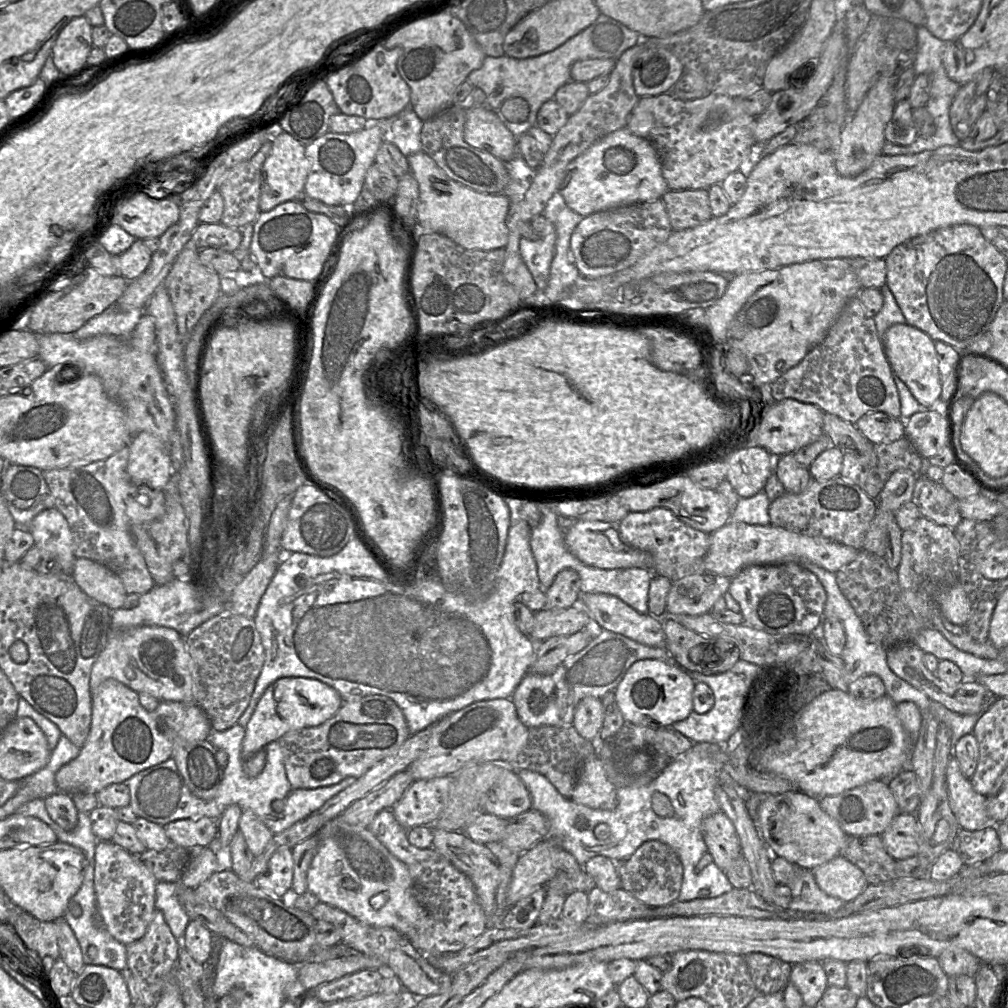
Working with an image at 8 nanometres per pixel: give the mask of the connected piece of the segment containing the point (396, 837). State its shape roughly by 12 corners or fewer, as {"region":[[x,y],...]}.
{"region":[[389,809],[367,828],[406,865],[438,853],[410,844],[407,830]]}

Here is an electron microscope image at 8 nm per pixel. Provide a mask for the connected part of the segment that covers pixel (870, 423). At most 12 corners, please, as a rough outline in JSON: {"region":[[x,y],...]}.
{"region":[[884,412],[855,426],[874,445],[906,435],[905,421]]}

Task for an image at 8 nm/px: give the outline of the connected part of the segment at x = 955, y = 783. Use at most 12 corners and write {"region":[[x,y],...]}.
{"region":[[951,757],[945,773],[949,805],[961,829],[995,827],[970,779]]}

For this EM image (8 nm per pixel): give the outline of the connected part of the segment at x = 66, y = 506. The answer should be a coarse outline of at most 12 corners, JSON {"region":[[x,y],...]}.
{"region":[[129,446],[43,471],[75,557],[106,566],[127,594],[156,584],[133,524],[165,514],[135,485]]}

